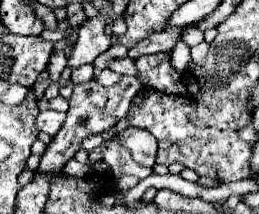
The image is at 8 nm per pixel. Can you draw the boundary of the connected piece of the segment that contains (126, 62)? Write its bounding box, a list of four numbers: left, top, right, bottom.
[108,58,136,76]

